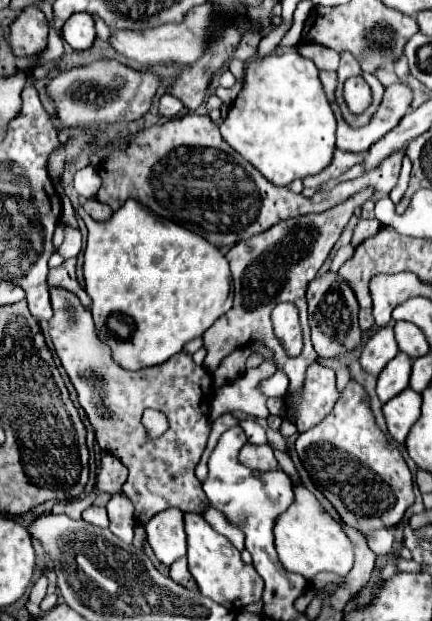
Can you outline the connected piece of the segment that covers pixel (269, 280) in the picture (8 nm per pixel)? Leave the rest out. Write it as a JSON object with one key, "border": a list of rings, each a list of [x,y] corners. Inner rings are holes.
{"border":[[[362,189],[362,193],[356,193],[354,197],[346,199],[344,203],[336,205],[334,209],[328,209],[318,215],[302,215],[292,221],[280,221],[274,225],[274,229],[268,229],[266,233],[260,233],[258,237],[250,237],[246,241],[240,241],[234,245],[228,253],[226,259],[230,263],[232,271],[232,283],[234,283],[234,307],[222,315],[202,337],[204,337],[204,347],[208,349],[208,355],[204,359],[204,365],[208,371],[216,371],[220,361],[236,351],[238,347],[246,347],[252,343],[262,343],[264,347],[272,349],[274,357],[272,363],[276,369],[284,371],[290,379],[288,393],[294,393],[302,387],[304,383],[304,373],[306,369],[318,361],[318,355],[314,353],[312,341],[310,341],[310,327],[308,323],[308,304],[306,300],[306,290],[308,281],[316,277],[320,271],[322,263],[330,255],[334,243],[342,235],[344,227],[348,225],[354,209],[368,201],[374,195],[374,189]],[[290,301],[299,310],[300,325],[302,327],[304,347],[300,357],[288,357],[286,351],[282,349],[280,341],[272,333],[272,323],[270,323],[270,313],[276,303]]]}

